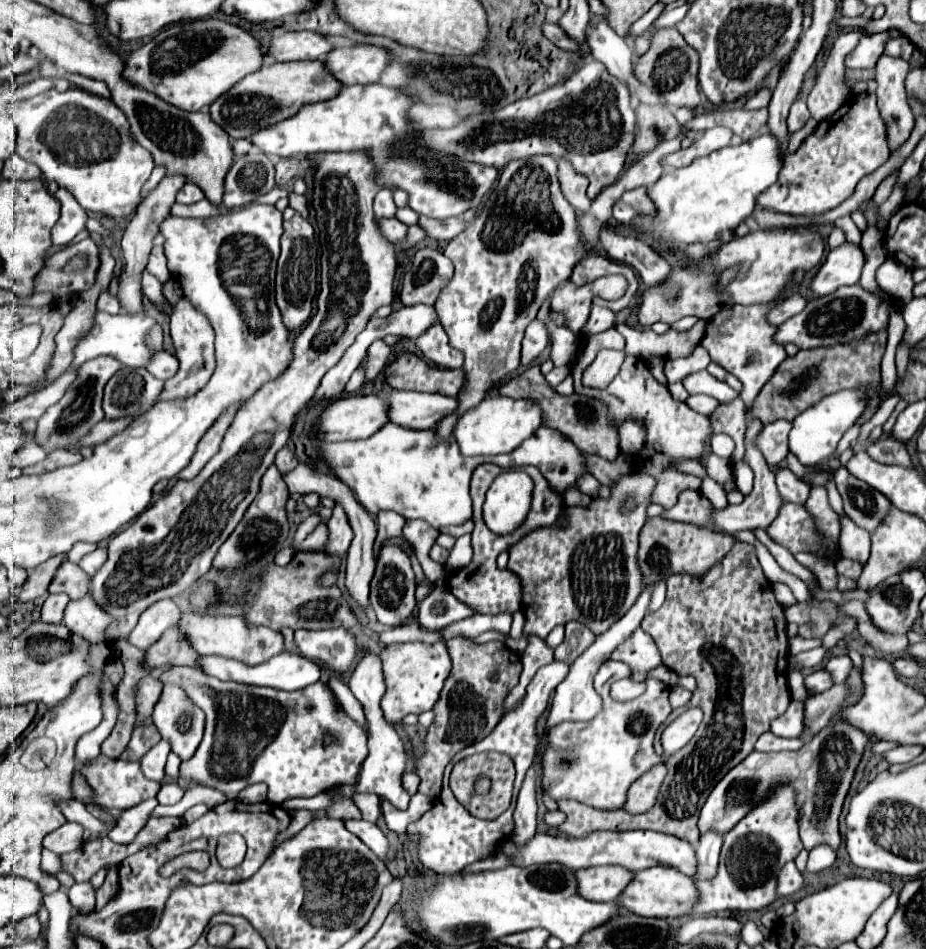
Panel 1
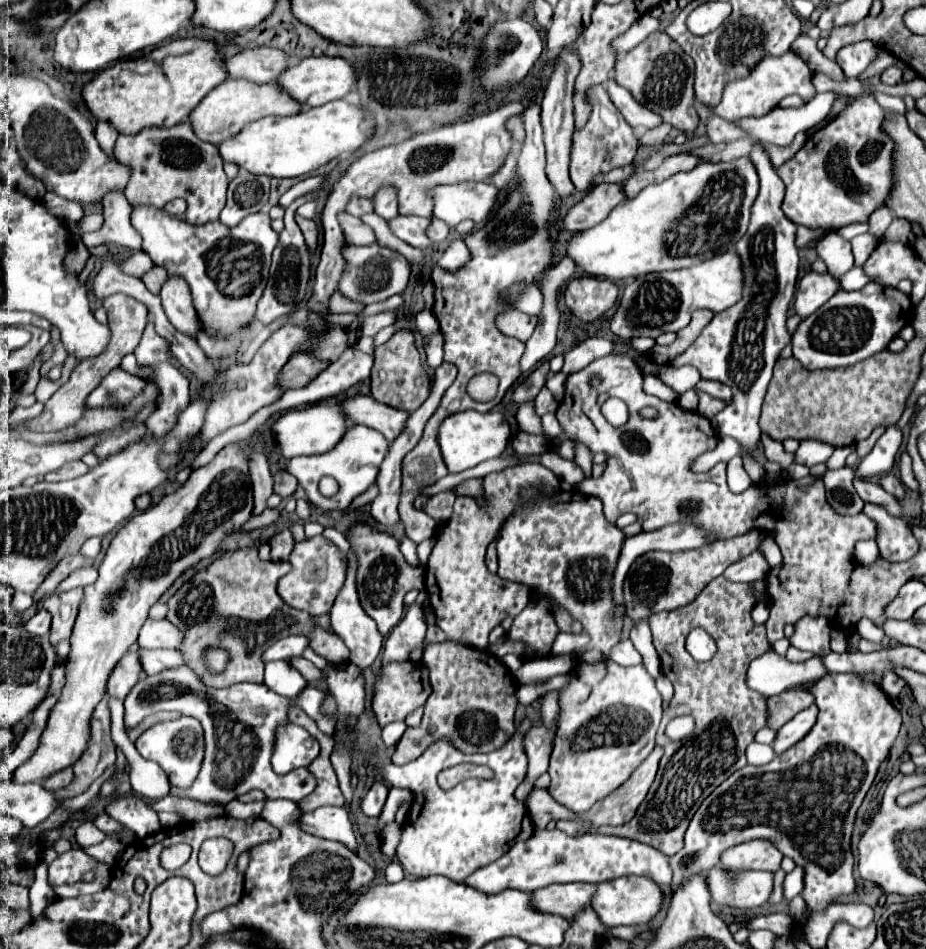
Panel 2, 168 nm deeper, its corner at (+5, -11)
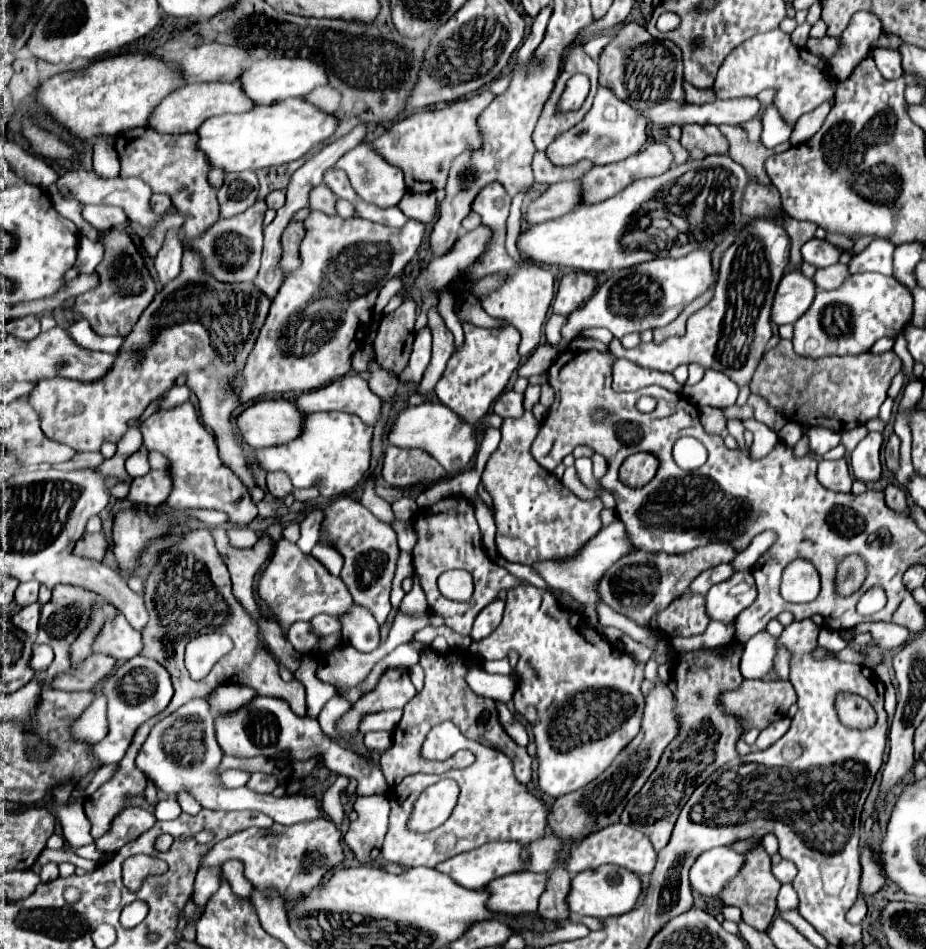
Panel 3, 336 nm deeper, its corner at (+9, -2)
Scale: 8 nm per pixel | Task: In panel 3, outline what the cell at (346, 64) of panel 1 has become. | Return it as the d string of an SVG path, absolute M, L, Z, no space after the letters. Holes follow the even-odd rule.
M264 58L252 62L242 74L242 88L256 104L276 104L292 96L308 96L314 88L328 84L328 72L322 64L308 58Z

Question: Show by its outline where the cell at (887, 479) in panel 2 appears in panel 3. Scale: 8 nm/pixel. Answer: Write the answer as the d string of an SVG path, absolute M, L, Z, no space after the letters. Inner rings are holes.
M888 484L886 490L884 490L884 494L886 494L886 504L888 504L892 510L896 510L896 512L900 512L900 514L908 514L906 492L904 492L898 484Z

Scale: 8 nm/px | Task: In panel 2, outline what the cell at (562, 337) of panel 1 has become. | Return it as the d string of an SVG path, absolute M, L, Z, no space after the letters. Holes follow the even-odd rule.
M562 372L556 373L546 382L546 387L552 392L556 401L560 402L564 398L564 387L567 376Z

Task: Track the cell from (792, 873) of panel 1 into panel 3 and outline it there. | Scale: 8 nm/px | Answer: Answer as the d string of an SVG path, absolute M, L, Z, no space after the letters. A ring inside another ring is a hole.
M732 848L708 850L694 862L690 870L690 884L702 896L716 898L742 866L744 856Z

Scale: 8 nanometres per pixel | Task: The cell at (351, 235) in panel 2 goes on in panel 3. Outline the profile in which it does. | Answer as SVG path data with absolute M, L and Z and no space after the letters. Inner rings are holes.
M320 184L318 188L314 188L310 192L310 208L320 210L328 216L334 216L336 214L336 196L334 196L334 192L328 186Z

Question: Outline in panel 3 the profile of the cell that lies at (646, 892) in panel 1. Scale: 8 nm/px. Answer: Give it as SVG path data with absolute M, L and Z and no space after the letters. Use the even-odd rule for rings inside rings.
M608 864L596 870L584 870L576 874L576 878L572 880L572 890L568 894L568 906L570 912L580 916L610 918L610 916L620 916L624 912L630 912L636 906L640 894L642 894L642 880L634 872Z

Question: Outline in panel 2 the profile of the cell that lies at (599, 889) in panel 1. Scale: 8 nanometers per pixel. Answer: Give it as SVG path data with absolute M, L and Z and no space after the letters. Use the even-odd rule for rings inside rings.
M564 883L564 885L548 885L530 893L532 909L540 913L560 915L564 919L572 919L582 907L590 905L592 883Z

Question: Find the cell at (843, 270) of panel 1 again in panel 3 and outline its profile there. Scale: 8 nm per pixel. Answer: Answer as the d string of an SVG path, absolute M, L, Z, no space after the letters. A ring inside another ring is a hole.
M800 268L790 270L782 280L774 296L772 306L772 322L782 324L794 324L812 304L816 294L816 284L812 278L804 276Z

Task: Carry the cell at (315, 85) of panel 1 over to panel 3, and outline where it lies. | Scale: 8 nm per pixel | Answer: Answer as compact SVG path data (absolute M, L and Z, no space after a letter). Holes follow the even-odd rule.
M202 82L202 84L186 84L184 88L178 88L170 96L166 96L158 108L154 110L150 118L150 126L160 132L180 134L180 132L196 132L204 120L228 112L248 112L256 108L252 100L244 96L244 88L240 88L240 82Z

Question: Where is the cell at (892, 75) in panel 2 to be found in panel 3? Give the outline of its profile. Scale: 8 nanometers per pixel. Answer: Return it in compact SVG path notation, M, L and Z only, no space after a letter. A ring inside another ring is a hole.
M876 48L872 52L872 58L874 58L883 78L893 80L902 76L902 64L900 64L900 52L898 50Z

